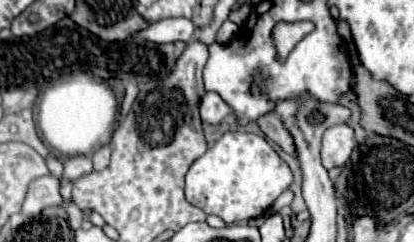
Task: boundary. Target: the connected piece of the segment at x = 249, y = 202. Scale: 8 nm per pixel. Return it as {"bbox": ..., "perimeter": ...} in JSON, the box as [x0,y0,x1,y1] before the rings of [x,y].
{"bbox":[186,132,292,224],"perimeter":[[[226,132],[214,146],[206,150],[204,156],[200,156],[190,166],[186,174],[186,200],[202,208],[206,214],[216,214],[226,224],[234,224],[264,214],[272,206],[272,202],[290,186],[290,182],[292,182],[292,172],[288,164],[276,154],[276,150],[262,136],[248,132]]]}

